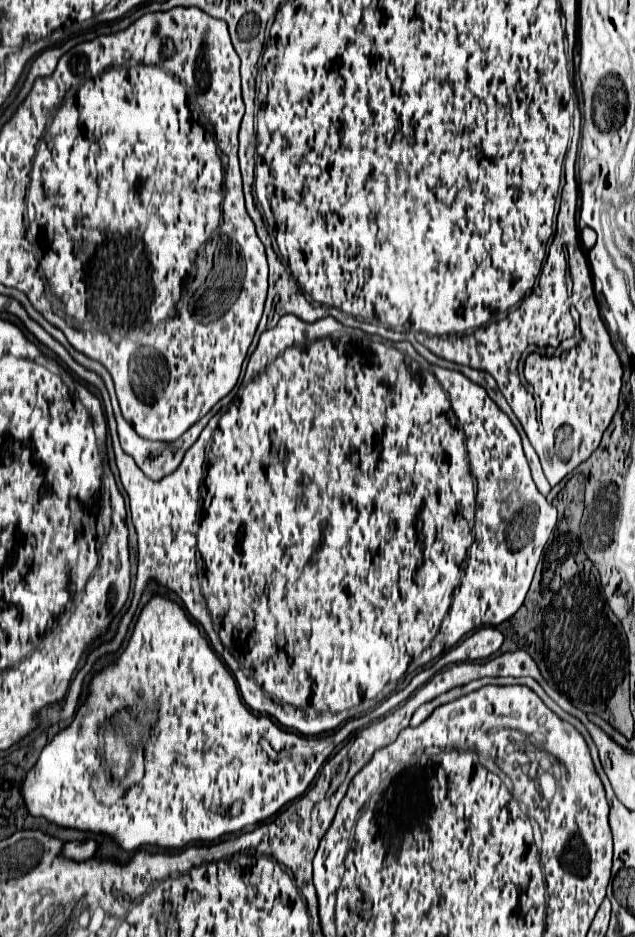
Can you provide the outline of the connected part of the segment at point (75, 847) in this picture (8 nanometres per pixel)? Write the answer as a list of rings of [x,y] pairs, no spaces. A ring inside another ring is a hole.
[[[95,840],[67,842],[67,844],[63,846],[61,856],[67,856],[67,858],[71,858],[71,860],[89,860],[95,850],[97,850],[97,842],[95,842]]]

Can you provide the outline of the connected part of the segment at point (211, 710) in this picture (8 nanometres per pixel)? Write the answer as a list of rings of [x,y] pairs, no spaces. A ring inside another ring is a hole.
[[[155,594],[141,608],[141,614],[135,622],[135,630],[127,642],[127,648],[122,650],[115,664],[107,666],[105,670],[93,676],[93,680],[89,682],[89,694],[85,702],[77,708],[73,722],[67,728],[63,728],[57,736],[53,736],[53,740],[41,750],[39,760],[23,778],[19,790],[23,796],[25,808],[31,816],[35,818],[41,816],[47,822],[61,826],[61,828],[109,834],[109,838],[113,838],[113,842],[125,852],[139,850],[139,846],[143,844],[159,846],[165,850],[177,850],[177,848],[189,846],[191,842],[213,842],[225,834],[239,832],[245,826],[261,824],[263,820],[277,814],[287,802],[299,798],[309,788],[319,768],[331,756],[337,744],[341,744],[351,732],[367,726],[373,720],[379,720],[381,716],[391,712],[395,706],[403,704],[419,686],[423,686],[429,678],[433,678],[441,668],[445,668],[447,664],[455,664],[455,662],[489,658],[501,648],[501,644],[503,644],[503,634],[497,628],[491,628],[491,626],[481,628],[475,634],[471,634],[467,640],[463,640],[459,646],[443,654],[429,668],[413,676],[407,688],[391,694],[373,712],[361,718],[353,718],[347,724],[343,724],[337,736],[303,738],[295,732],[281,730],[267,716],[255,716],[253,712],[249,712],[249,708],[241,700],[239,688],[235,686],[233,674],[227,670],[221,658],[219,659],[219,656],[213,652],[213,648],[209,646],[207,638],[201,634],[197,624],[189,620],[189,616],[179,604]],[[139,698],[143,698],[149,704],[149,708],[153,708],[153,700],[159,700],[159,724],[157,724],[155,736],[142,742],[145,778],[137,786],[129,788],[123,796],[119,796],[115,788],[109,788],[97,782],[97,774],[101,766],[101,756],[97,754],[99,726],[109,716],[113,716],[119,708],[127,708],[130,717],[134,719],[139,712]],[[261,740],[267,740],[273,746],[273,750],[277,750],[277,756],[279,756],[277,762],[269,760],[267,752],[261,748]],[[237,800],[243,802],[243,810],[241,814],[231,814],[229,810]]]

